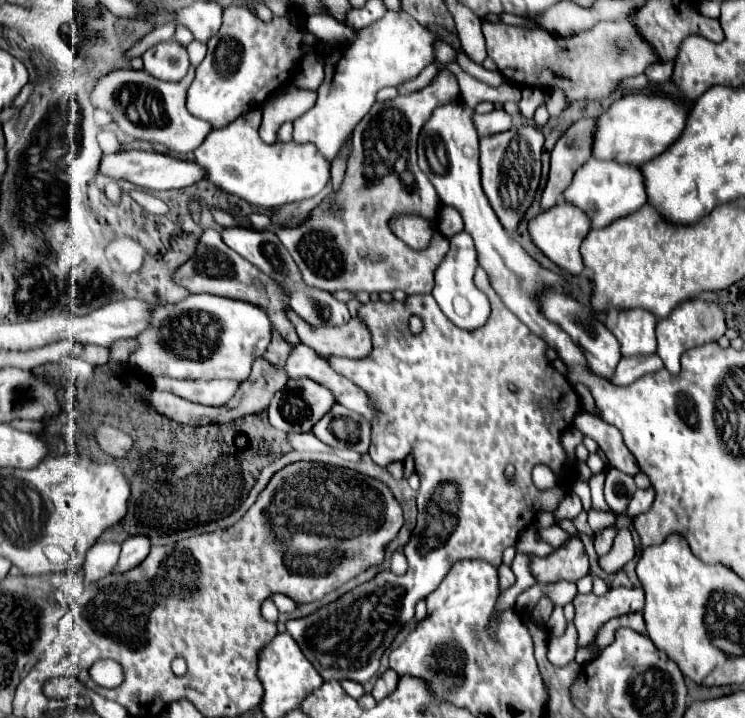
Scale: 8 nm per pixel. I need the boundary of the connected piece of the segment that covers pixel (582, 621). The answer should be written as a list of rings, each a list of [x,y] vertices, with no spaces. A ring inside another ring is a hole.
[[[609,588],[605,596],[577,594],[575,606],[575,626],[579,632],[577,648],[595,644],[599,628],[615,616],[641,612],[645,606],[643,588]]]

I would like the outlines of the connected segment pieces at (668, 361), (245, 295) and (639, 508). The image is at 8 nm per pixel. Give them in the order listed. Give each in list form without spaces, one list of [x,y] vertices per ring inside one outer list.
[[[703,298],[685,300],[667,318],[657,322],[657,356],[663,360],[665,368],[671,374],[677,374],[681,370],[679,360],[685,350],[691,350],[695,346],[703,346],[707,342],[715,342],[725,334],[725,330],[727,330],[725,312],[719,304],[707,302]]]
[[[209,228],[209,230],[203,232],[203,236],[199,238],[199,244],[197,244],[197,252],[193,254],[193,258],[189,258],[185,264],[181,264],[175,270],[173,280],[179,286],[187,288],[189,294],[215,294],[215,296],[225,296],[225,298],[233,298],[233,300],[243,300],[243,302],[249,302],[249,304],[255,304],[255,306],[263,308],[269,314],[269,318],[273,322],[273,328],[291,346],[299,344],[295,328],[285,314],[285,310],[289,308],[289,296],[285,292],[285,286],[279,286],[277,280],[259,272],[259,268],[255,268],[253,264],[243,260],[239,254],[235,254],[221,240],[221,234],[217,230]]]
[[[652,487],[644,490],[637,490],[631,498],[626,514],[633,518],[641,513],[646,512],[652,505],[655,493]]]

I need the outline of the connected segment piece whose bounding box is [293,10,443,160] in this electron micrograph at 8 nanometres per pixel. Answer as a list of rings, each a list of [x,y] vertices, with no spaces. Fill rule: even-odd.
[[[385,12],[385,16],[357,30],[357,38],[345,46],[335,46],[325,58],[325,80],[317,90],[315,106],[297,118],[293,130],[295,144],[315,144],[327,160],[333,160],[347,136],[351,136],[355,124],[375,104],[375,94],[381,88],[397,86],[415,78],[425,66],[435,62],[435,44],[441,36],[423,28],[407,12]]]

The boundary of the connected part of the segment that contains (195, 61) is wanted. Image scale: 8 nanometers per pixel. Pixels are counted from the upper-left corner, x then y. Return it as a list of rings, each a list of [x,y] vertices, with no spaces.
[[[194,39],[186,49],[191,64],[196,68],[205,57],[207,46]]]

